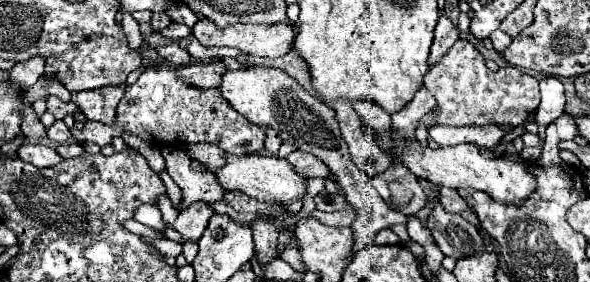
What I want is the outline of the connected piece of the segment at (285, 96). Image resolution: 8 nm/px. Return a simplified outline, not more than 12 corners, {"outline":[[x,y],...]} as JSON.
{"outline":[[226,70],[224,100],[336,174],[354,252],[406,226],[350,160],[334,110],[284,70]]}

